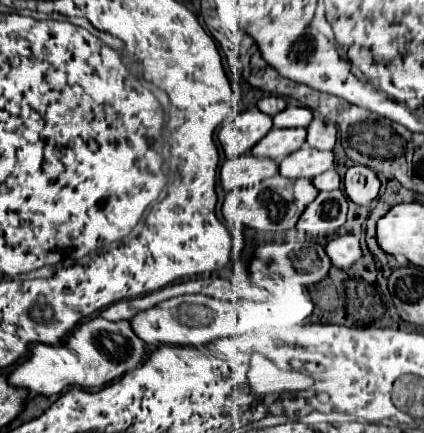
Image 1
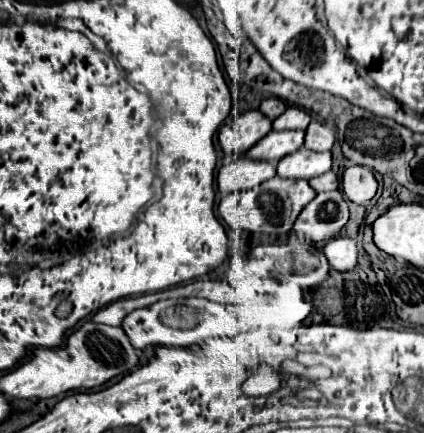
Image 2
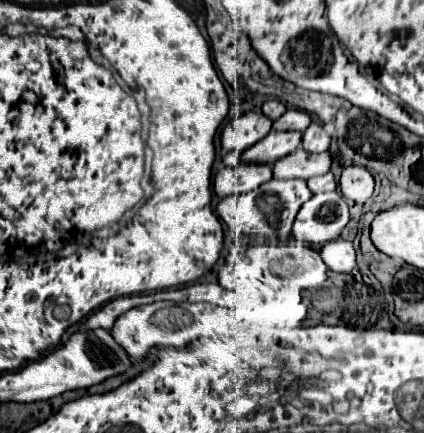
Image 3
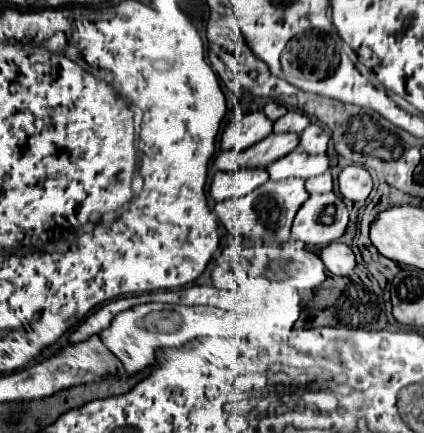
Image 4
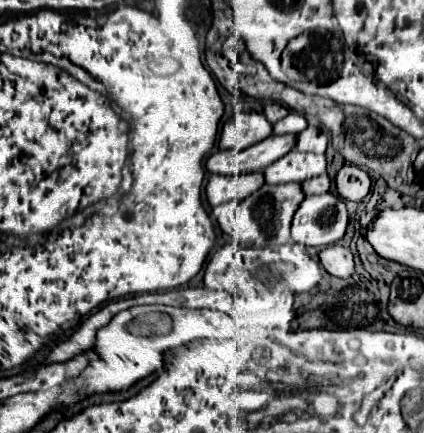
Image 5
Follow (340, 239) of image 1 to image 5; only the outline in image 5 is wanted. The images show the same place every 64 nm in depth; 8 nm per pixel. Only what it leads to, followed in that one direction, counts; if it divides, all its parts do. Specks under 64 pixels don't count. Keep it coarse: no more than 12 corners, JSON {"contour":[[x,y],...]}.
{"contour":[[332,244],[320,264],[336,278],[354,274],[350,248]]}

